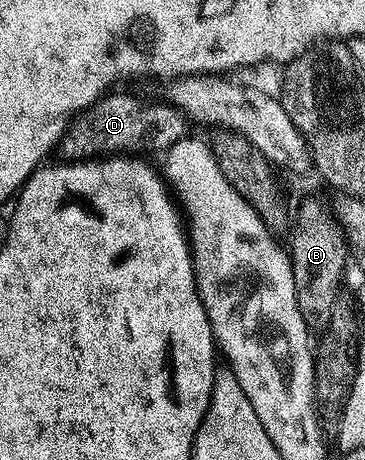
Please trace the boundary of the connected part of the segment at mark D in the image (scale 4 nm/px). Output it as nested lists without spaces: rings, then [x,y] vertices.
[[[120,90],[112,91],[110,94],[103,97],[99,100],[98,103],[94,104],[92,108],[87,109],[82,116],[78,117],[68,127],[66,135],[63,136],[61,141],[61,153],[63,152],[62,159],[67,162],[74,162],[77,160],[94,160],[96,158],[102,158],[104,156],[109,156],[112,154],[125,154],[130,150],[139,150],[135,148],[144,148],[147,152],[159,152],[159,154],[166,153],[167,149],[173,147],[178,140],[184,139],[188,135],[187,124],[189,125],[189,117],[186,113],[182,112],[179,108],[175,107],[174,104],[168,102],[166,99],[163,100],[142,100],[139,96],[130,96],[127,92],[119,92]]]

